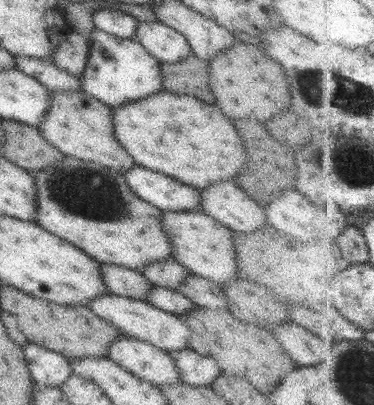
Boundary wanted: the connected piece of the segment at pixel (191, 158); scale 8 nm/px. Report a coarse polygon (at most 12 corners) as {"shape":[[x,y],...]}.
{"shape":[[162,90],[112,106],[134,165],[195,189],[244,166],[228,118]]}

